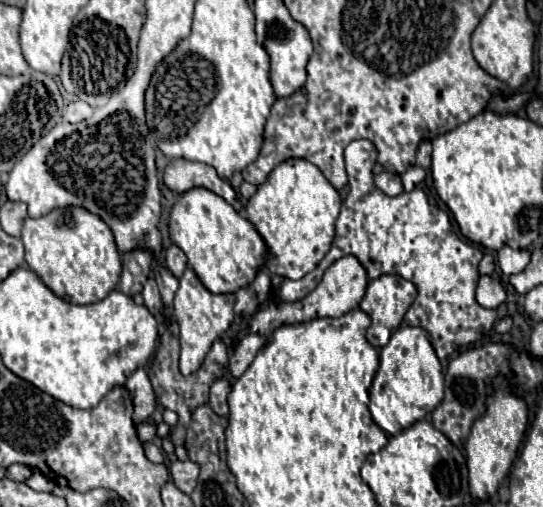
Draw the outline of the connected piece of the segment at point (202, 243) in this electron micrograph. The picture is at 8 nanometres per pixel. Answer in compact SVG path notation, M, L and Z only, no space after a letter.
M208 189L186 191L170 213L170 239L188 257L188 265L212 293L236 293L266 265L268 247L254 225Z

